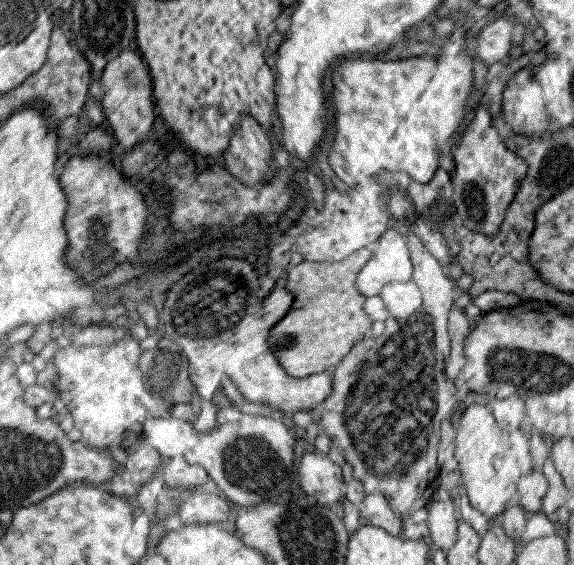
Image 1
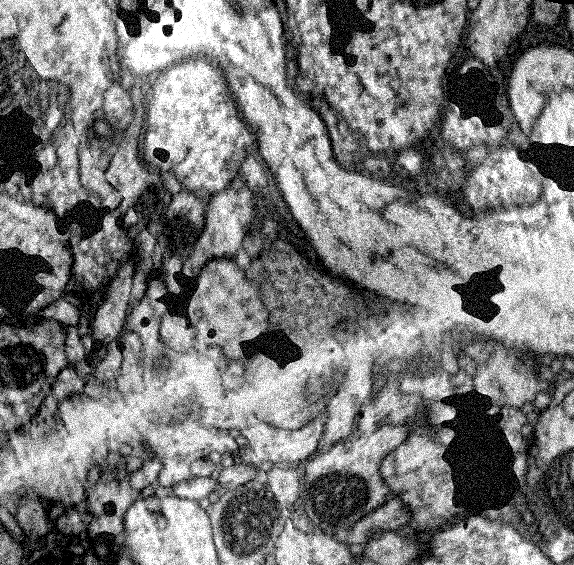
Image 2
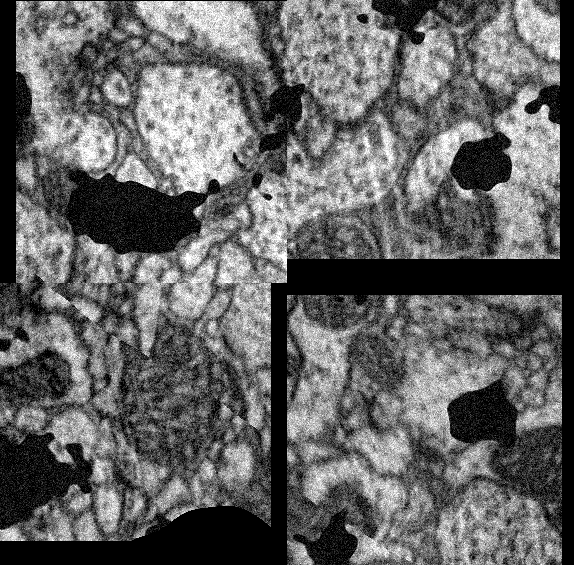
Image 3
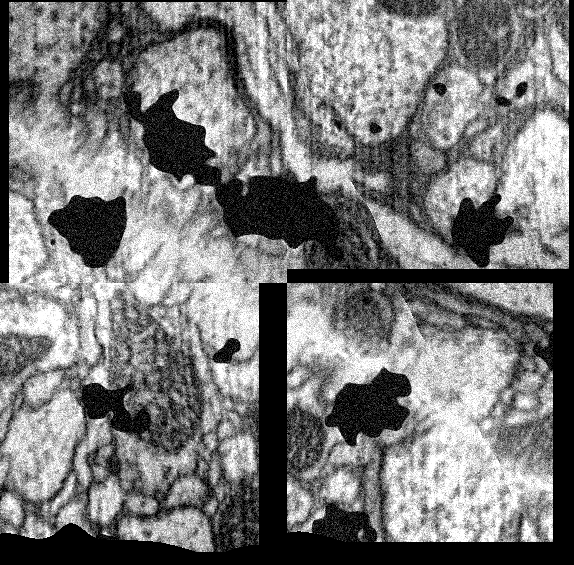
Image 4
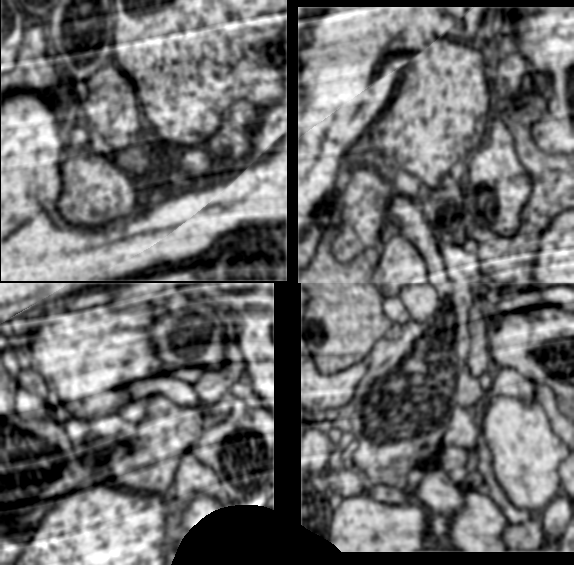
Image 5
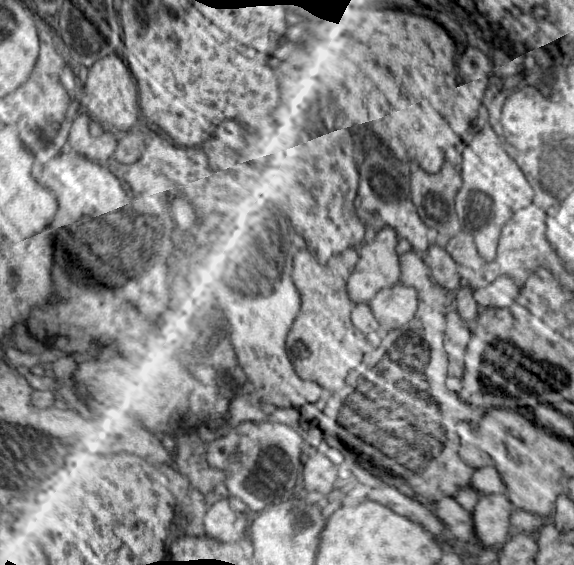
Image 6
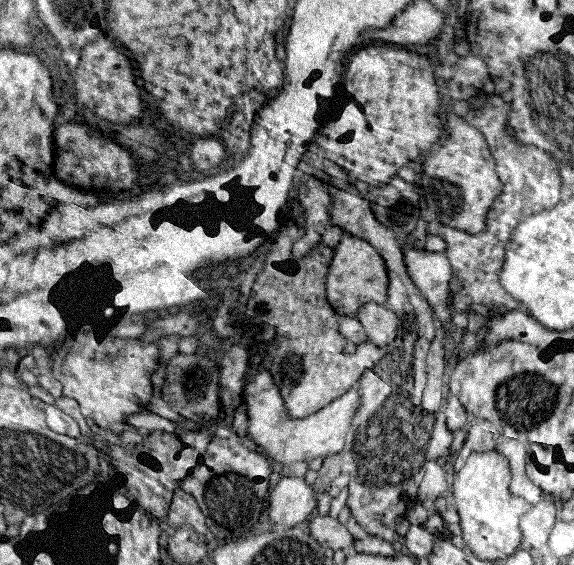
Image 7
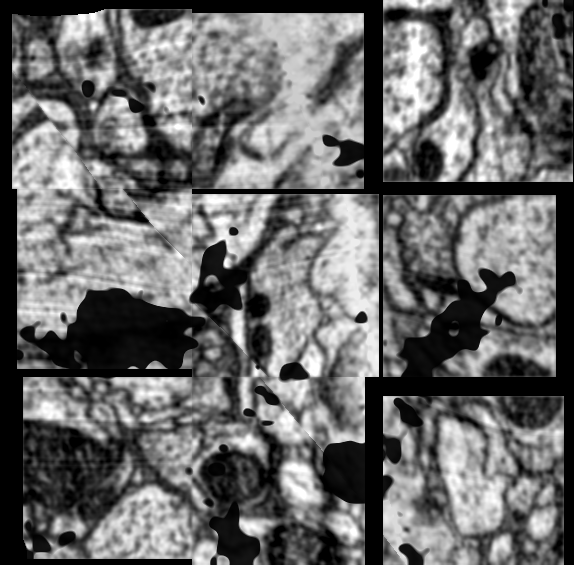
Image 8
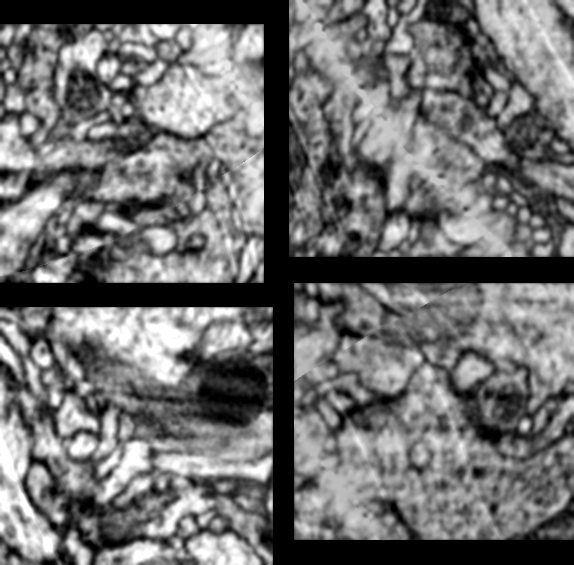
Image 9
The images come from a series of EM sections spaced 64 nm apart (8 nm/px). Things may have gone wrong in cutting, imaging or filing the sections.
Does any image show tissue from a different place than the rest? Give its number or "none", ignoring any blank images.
9

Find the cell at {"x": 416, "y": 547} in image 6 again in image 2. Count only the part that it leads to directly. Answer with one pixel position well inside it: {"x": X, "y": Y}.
{"x": 171, "y": 538}

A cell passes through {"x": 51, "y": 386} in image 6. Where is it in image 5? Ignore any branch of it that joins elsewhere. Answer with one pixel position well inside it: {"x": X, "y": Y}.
{"x": 10, "y": 361}

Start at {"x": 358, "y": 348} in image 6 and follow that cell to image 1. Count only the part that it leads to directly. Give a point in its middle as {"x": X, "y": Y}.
{"x": 321, "y": 330}

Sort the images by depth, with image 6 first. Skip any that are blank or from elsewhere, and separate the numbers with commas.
6, 3, 1, 4, 5, 7, 8, 2

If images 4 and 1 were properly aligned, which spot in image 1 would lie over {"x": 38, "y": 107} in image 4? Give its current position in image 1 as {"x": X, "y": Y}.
{"x": 564, "y": 64}

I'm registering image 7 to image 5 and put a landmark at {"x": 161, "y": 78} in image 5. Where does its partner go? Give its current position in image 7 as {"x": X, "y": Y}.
{"x": 173, "y": 59}

